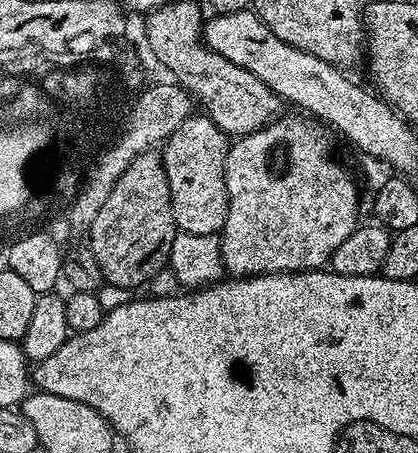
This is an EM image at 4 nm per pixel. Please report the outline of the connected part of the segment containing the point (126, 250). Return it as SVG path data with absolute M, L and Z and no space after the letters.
M151 148L136 156L136 160L132 160L132 164L124 168L124 172L116 180L116 188L108 192L108 200L104 200L100 212L96 212L96 220L92 220L88 227L88 249L96 256L96 264L100 264L103 283L134 292L137 291L137 286L145 287L158 273L167 269L175 233L166 169L162 163L161 153Z

